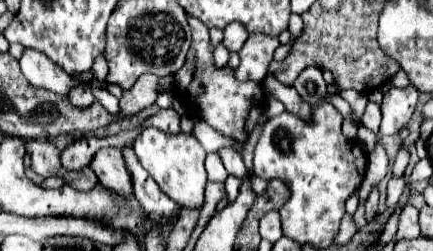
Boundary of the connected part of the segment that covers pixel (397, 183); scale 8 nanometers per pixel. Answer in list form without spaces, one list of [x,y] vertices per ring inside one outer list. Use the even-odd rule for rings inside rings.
[[[408,175],[392,177],[392,179],[388,181],[388,207],[390,207],[390,209],[398,203],[400,195],[402,195],[402,191],[404,191],[404,187],[406,187],[408,183],[410,183],[410,177],[408,177]]]

